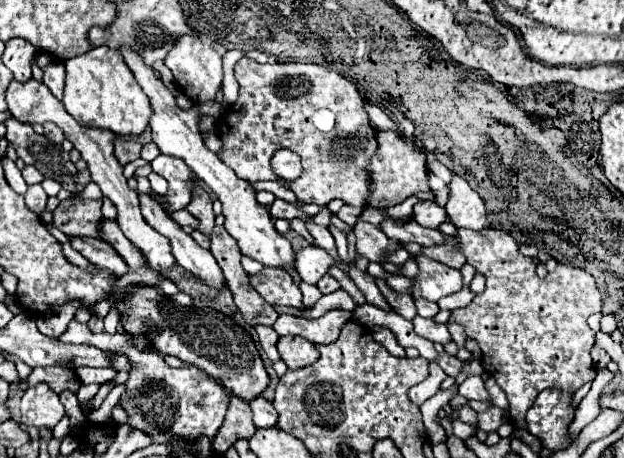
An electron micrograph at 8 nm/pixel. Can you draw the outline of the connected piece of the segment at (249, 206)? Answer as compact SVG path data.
M120 47L120 53L124 55L124 61L126 61L128 69L134 73L138 85L144 89L144 93L148 95L148 99L152 103L154 115L150 117L150 127L152 127L152 139L154 139L154 143L158 145L158 149L164 155L172 155L172 157L182 159L196 173L196 177L204 185L208 185L212 189L212 193L216 193L216 197L220 199L220 203L224 207L224 217L226 217L224 227L236 239L240 253L246 255L246 257L250 257L250 259L254 259L254 261L258 261L258 263L262 263L264 267L274 267L274 269L292 267L294 269L296 253L294 253L290 241L286 237L282 237L276 231L276 227L272 225L268 209L256 201L256 191L252 189L252 185L246 183L246 181L242 181L242 179L238 179L234 175L234 171L230 171L230 167L226 167L218 159L216 153L212 153L212 151L206 149L206 145L202 141L202 135L200 135L200 129L198 129L198 119L202 119L202 115L218 117L222 113L224 105L220 105L218 101L210 101L210 103L194 105L188 111L182 111L176 105L174 95L154 75L152 67L148 67L144 63L144 59L142 59L140 53L136 53L130 47Z

